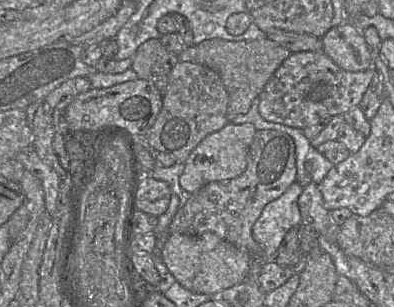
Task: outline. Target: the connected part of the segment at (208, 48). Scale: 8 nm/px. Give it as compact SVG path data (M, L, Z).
M268 37L251 41L213 38L185 47L179 54L179 60L198 63L218 73L229 95L227 121L231 122L236 116L248 113L253 100L260 95L274 72L290 54L290 50Z

